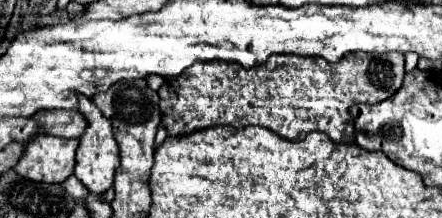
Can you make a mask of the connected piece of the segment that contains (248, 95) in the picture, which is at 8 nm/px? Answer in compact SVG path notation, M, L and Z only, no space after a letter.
M349 53L339 63L331 65L323 59L301 59L295 57L295 69L269 69L259 65L255 69L245 69L239 63L229 61L199 61L188 67L179 77L167 79L159 93L159 107L163 111L163 125L169 135L185 135L199 131L203 127L231 125L231 127L249 127L261 125L277 135L299 141L311 131L321 131L329 135L335 143L355 143L354 120L349 112L351 103L377 103L391 97L403 83L403 55L371 55L371 53Z

